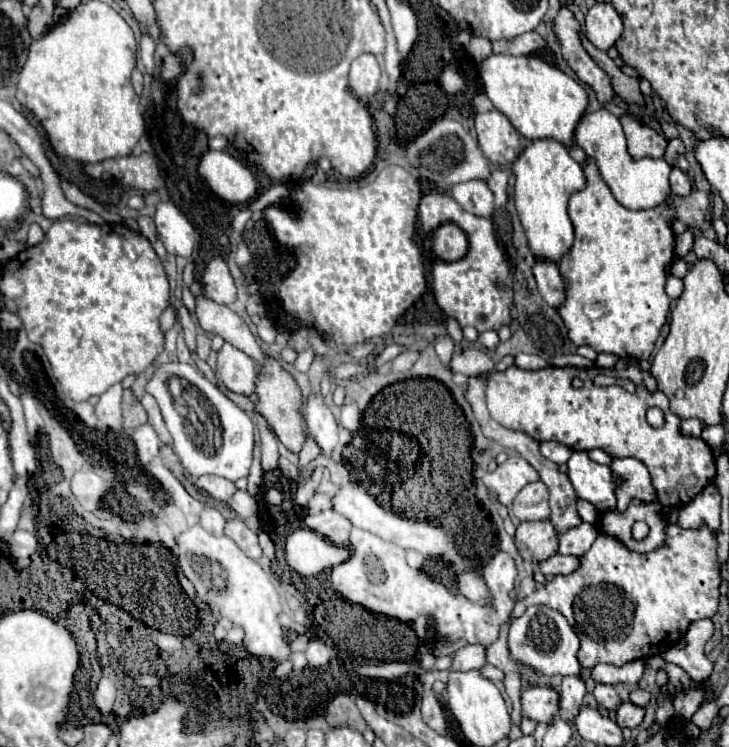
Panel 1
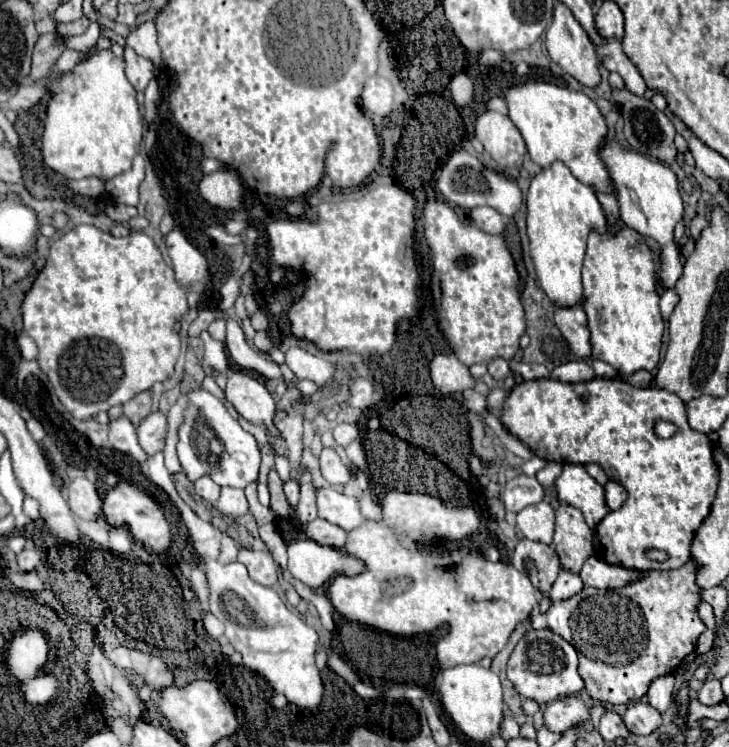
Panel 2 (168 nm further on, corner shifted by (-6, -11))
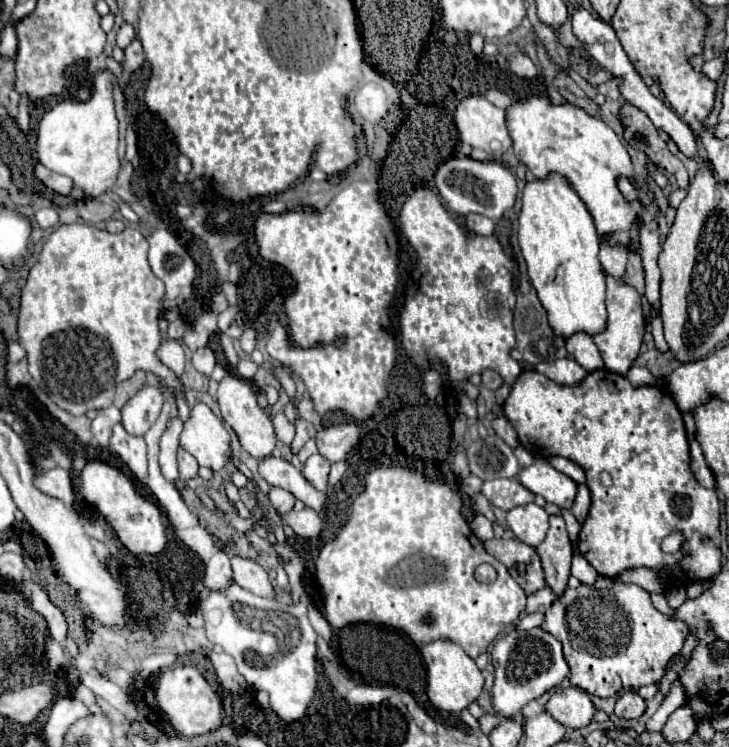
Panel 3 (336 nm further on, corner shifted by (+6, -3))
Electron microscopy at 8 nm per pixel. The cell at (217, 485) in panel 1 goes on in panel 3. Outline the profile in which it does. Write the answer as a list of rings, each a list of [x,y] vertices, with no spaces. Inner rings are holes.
[[[178,447],[176,457],[178,457],[178,465],[180,465],[180,479],[188,481],[190,477],[194,477],[198,473],[198,463],[196,463],[196,459],[188,451]]]

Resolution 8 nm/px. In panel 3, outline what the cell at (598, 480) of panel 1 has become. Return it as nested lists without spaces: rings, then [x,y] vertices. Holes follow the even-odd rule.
[[[534,459],[530,467],[518,471],[516,479],[534,495],[542,495],[546,501],[556,503],[562,509],[570,509],[574,503],[576,483],[564,473],[550,467],[546,459]]]

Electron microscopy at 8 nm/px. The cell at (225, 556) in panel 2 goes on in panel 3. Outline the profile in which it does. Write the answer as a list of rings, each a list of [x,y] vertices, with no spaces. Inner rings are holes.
[[[216,553],[210,563],[208,563],[208,571],[202,579],[204,587],[208,587],[210,591],[220,591],[224,587],[228,587],[232,581],[232,571],[230,571],[230,561],[226,553]]]

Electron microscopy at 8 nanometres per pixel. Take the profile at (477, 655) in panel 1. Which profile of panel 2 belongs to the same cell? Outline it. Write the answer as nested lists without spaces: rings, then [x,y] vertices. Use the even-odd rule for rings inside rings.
[[[688,559],[688,563],[684,563],[680,569],[640,571],[640,579],[628,587],[620,587],[620,591],[582,589],[580,593],[572,595],[572,599],[552,601],[546,613],[532,617],[532,627],[548,627],[576,647],[580,655],[578,673],[584,679],[586,691],[592,699],[612,705],[640,701],[656,677],[678,669],[684,657],[696,649],[696,641],[706,629],[698,617],[698,605],[702,603],[700,593],[700,587],[696,587],[696,575],[692,575],[692,559]]]

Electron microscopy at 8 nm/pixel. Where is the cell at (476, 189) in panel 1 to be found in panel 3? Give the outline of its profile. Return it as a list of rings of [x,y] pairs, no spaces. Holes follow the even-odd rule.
[[[468,215],[466,217],[466,225],[476,235],[488,237],[488,235],[494,233],[494,221],[488,219],[488,217],[482,217],[482,215]]]

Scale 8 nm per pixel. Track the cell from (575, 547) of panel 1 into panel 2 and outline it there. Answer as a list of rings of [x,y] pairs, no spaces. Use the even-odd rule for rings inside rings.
[[[562,569],[558,579],[554,581],[554,585],[550,589],[550,597],[552,599],[568,599],[568,597],[576,595],[582,587],[584,587],[584,583],[576,573]]]

